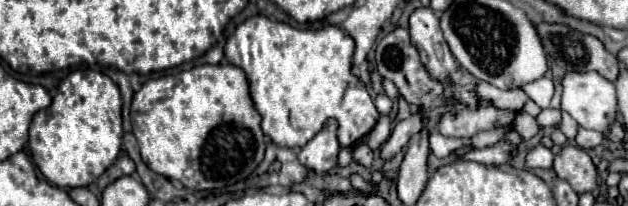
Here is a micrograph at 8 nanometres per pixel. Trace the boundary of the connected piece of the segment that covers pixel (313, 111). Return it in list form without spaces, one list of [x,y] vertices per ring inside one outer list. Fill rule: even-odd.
[[[251,16],[247,18],[237,30],[233,36],[229,36],[227,40],[227,46],[225,46],[225,58],[235,64],[235,66],[243,66],[245,68],[245,74],[247,74],[247,80],[249,80],[249,92],[251,92],[251,100],[255,104],[255,110],[261,114],[261,128],[263,128],[263,134],[267,134],[273,142],[277,142],[277,146],[289,146],[293,150],[305,146],[317,132],[321,132],[325,128],[325,122],[329,118],[337,120],[337,138],[339,138],[339,144],[341,148],[353,148],[361,138],[365,138],[373,128],[375,124],[379,122],[379,112],[373,104],[373,98],[369,96],[365,84],[351,72],[351,60],[353,60],[353,38],[349,38],[349,34],[345,34],[341,28],[337,26],[325,26],[321,30],[297,30],[297,28],[291,28],[289,24],[283,24],[283,22],[275,22],[275,20],[269,20],[265,16]],[[241,42],[247,42],[249,44],[249,54],[251,54],[251,64],[249,66],[243,66],[243,58],[241,58],[241,52],[239,52],[239,44]]]

